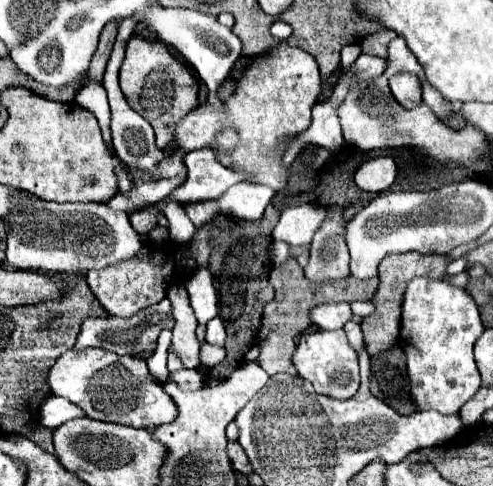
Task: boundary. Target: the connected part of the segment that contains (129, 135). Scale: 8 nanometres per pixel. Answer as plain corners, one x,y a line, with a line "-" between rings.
124,19
120,21
118,25
118,35
116,35
116,41
114,41
114,49
110,53
110,59
108,59
108,65
106,65
106,77
102,81
104,89
108,91
108,101
110,101
110,111
112,111
112,141
114,141
114,151
118,155
118,159
130,169
130,175
134,181
154,181
154,173
158,171
158,163
162,159
166,159
168,153
160,151
156,145
154,145
154,131
150,127
150,123
138,115
134,109
128,107
122,91
120,91
120,85
118,85
118,69
124,61
124,51
126,51
126,43
128,39
132,37
132,31
136,27
136,21
134,19

